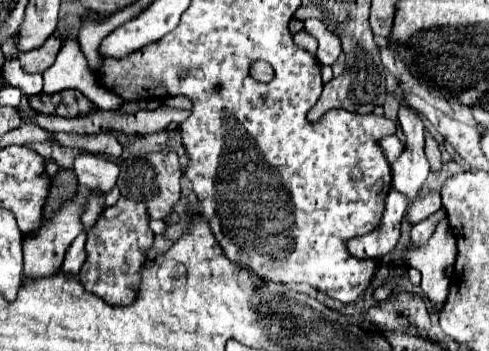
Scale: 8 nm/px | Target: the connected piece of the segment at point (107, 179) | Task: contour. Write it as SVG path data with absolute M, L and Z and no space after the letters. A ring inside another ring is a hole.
M79 153L75 157L73 169L81 187L99 189L103 193L107 193L115 185L119 175L119 167L111 159L95 153Z

